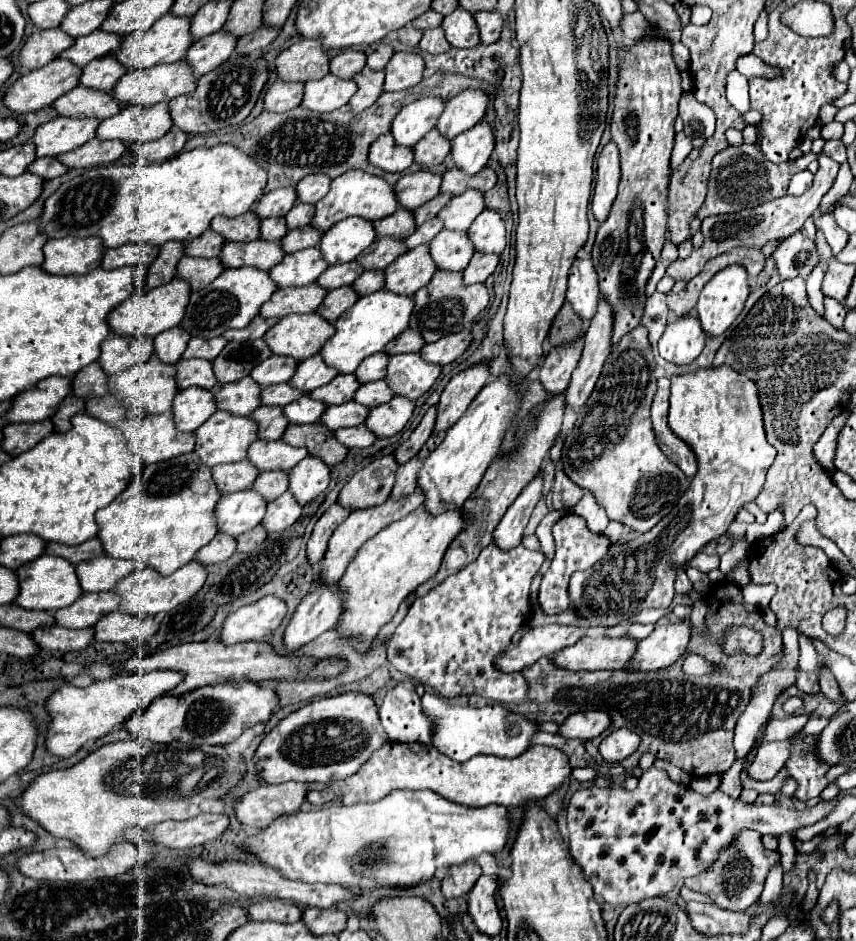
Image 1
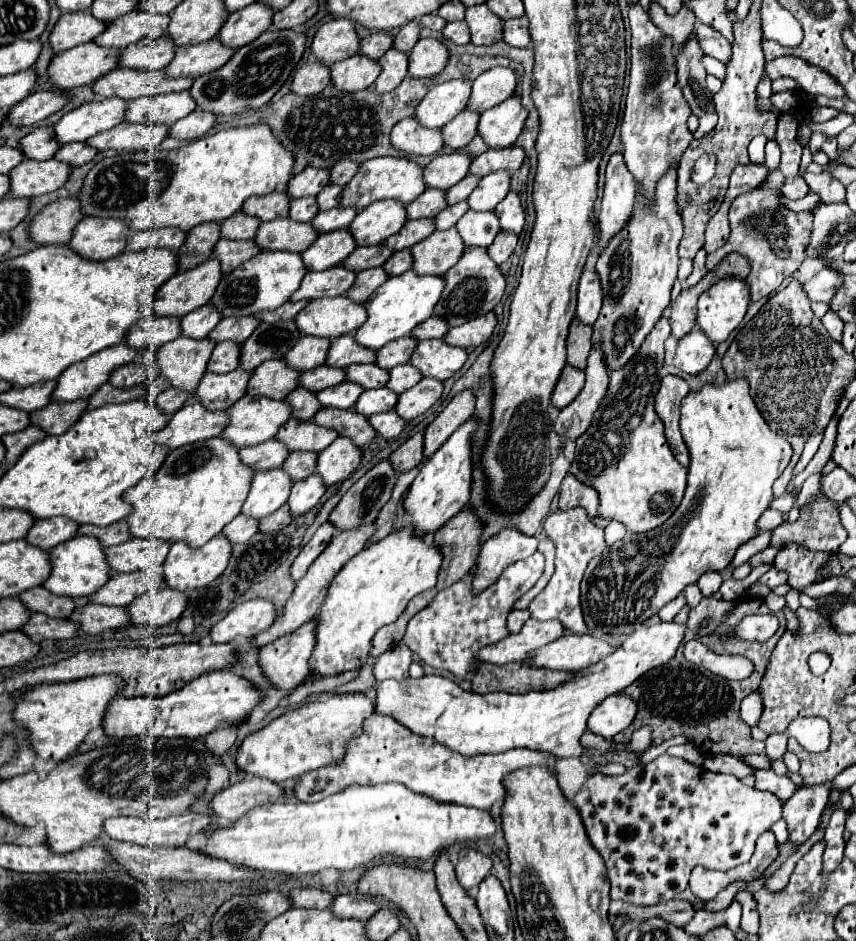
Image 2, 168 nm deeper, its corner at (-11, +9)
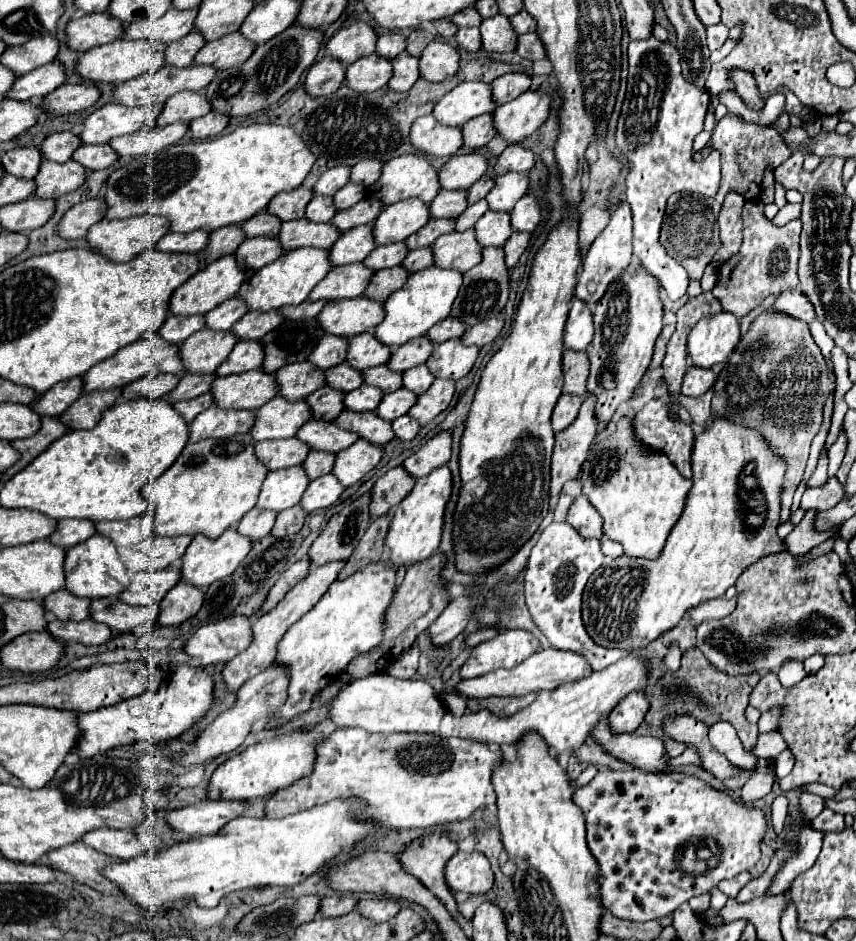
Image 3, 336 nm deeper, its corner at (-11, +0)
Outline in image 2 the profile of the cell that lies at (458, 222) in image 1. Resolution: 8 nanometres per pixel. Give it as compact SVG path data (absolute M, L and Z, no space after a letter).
M504 169L482 177L478 187L468 197L470 209L492 211L508 195L508 191L510 191L510 177L512 177L512 173L508 173Z

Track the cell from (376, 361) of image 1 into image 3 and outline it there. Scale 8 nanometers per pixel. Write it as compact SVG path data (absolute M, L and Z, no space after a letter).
M416 338L416 342L408 342L408 346L400 346L400 350L394 350L386 366L394 372L404 372L408 368L424 364L428 360L430 352L432 352L430 340Z

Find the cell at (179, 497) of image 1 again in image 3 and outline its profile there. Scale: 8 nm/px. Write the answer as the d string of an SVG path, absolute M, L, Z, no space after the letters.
M248 434L186 444L176 462L160 478L142 488L142 498L154 510L152 534L166 538L184 534L218 538L254 508L266 474L264 464L256 462L254 442Z

